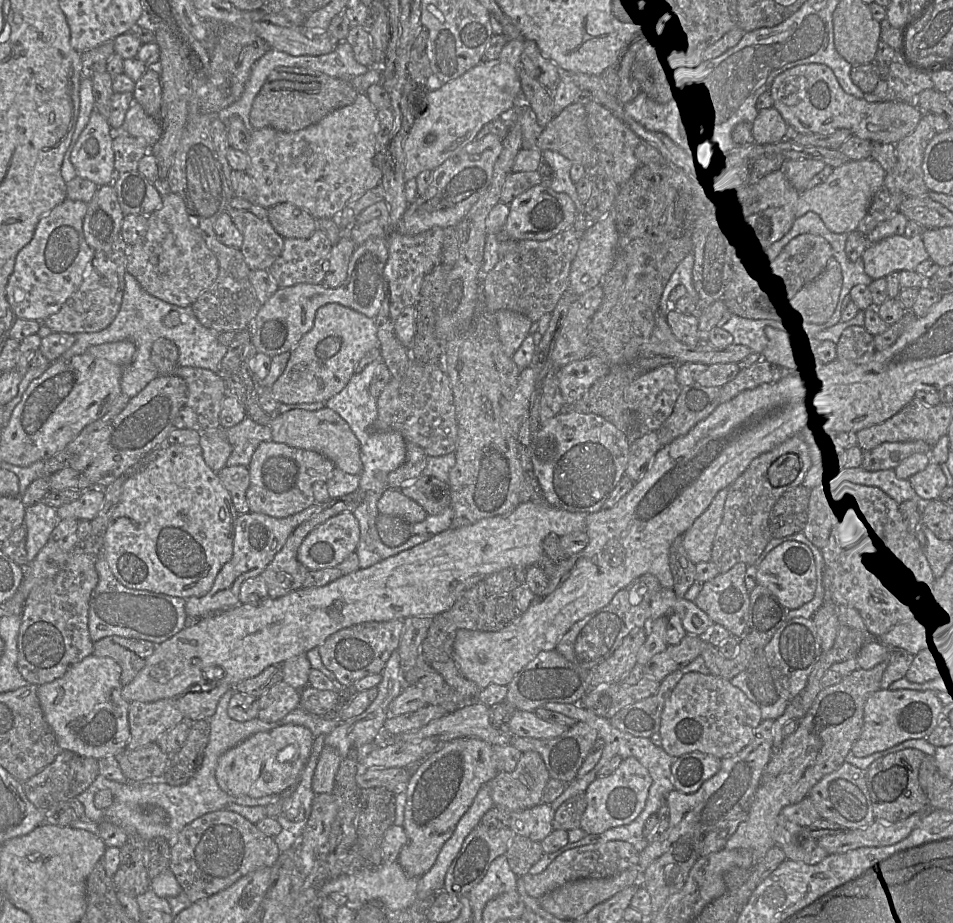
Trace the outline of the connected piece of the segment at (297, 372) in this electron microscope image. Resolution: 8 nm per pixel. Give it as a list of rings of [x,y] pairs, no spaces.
[[[328,303],[317,310],[312,329],[290,351],[286,368],[271,393],[284,404],[325,403],[346,387],[359,361],[374,347],[379,347],[374,318],[339,303]]]

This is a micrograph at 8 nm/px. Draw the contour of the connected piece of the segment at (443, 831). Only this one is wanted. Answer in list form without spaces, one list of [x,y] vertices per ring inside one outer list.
[[[474,737],[447,741],[414,766],[405,786],[407,802],[403,828],[406,842],[397,859],[408,876],[419,879],[433,867],[443,845],[452,836],[479,790],[497,773],[493,746]]]

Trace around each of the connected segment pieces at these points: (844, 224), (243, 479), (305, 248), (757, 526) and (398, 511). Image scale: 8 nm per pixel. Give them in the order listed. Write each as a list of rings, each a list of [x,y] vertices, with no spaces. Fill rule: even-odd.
[[[874,159],[849,160],[833,168],[828,178],[811,189],[800,192],[796,207],[796,217],[808,211],[817,213],[826,227],[834,233],[850,233],[857,229],[865,217],[872,200],[880,189],[886,171]]]
[[[225,466],[218,472],[223,486],[229,491],[234,507],[239,514],[250,512],[246,492],[250,486],[248,466]]]
[[[319,229],[307,239],[284,239],[283,250],[269,268],[279,288],[322,284],[332,245]]]
[[[796,435],[752,460],[748,468],[727,488],[723,518],[716,531],[711,552],[711,561],[719,567],[721,573],[727,572],[737,563],[752,565],[758,560],[771,539],[768,519],[773,506],[783,493],[802,485],[806,472],[803,446],[799,435]],[[788,453],[797,455],[801,471],[790,484],[775,487],[768,480],[768,469],[777,458]]]
[[[386,489],[377,502],[380,514],[399,517],[411,524],[423,521],[428,515],[414,500],[405,496],[400,489]]]

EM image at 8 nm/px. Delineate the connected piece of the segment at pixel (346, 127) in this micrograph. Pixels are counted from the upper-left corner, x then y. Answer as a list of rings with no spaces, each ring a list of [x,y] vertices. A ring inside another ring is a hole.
[[[359,93],[353,104],[337,109],[299,131],[282,132],[269,127],[253,129],[246,150],[248,167],[245,172],[256,187],[255,203],[266,209],[280,203],[291,203],[315,219],[337,219],[347,204],[381,184],[382,171],[373,163],[377,111],[366,93]]]

